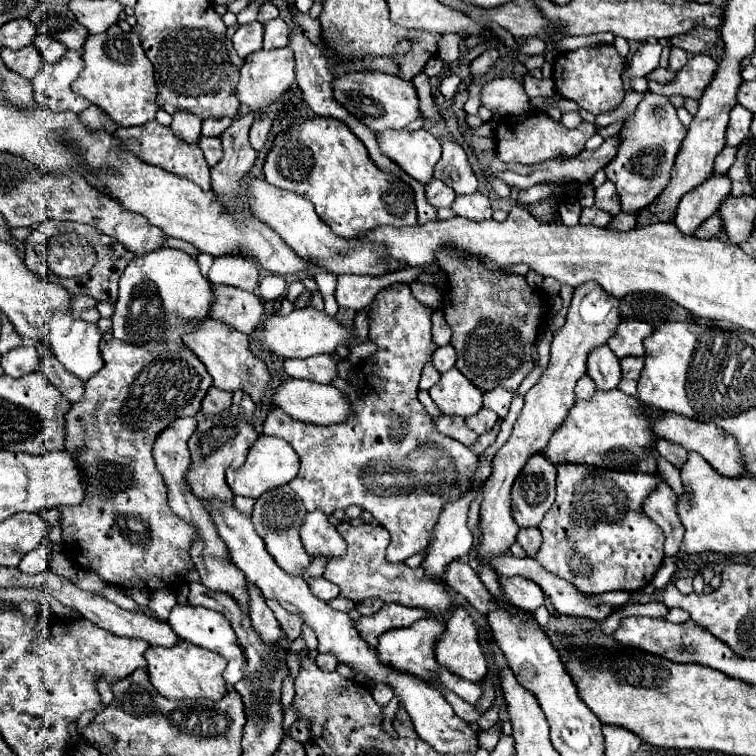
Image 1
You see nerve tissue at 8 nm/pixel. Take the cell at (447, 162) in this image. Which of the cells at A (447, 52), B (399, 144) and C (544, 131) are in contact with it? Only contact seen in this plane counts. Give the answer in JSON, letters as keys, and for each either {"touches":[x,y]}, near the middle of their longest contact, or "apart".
{"A":"apart","B":{"touches":[439,157]},"C":"apart"}

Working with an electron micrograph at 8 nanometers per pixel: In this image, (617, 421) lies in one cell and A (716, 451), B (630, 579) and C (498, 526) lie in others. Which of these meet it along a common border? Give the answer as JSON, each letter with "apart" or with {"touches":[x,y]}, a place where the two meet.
{"A":{"touches":[652,425]},"B":{"touches":[605,468]},"C":{"touches":[559,426]}}

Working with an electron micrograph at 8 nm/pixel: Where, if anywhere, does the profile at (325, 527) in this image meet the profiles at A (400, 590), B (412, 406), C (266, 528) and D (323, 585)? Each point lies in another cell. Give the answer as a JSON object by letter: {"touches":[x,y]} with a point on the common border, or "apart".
{"A":{"touches":[344,542]},"B":{"touches":[318,510]},"C":{"touches":[300,537]},"D":"apart"}

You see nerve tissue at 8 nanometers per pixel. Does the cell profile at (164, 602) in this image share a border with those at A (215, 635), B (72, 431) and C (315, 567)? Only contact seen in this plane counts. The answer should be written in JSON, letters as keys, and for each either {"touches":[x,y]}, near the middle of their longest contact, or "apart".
{"A":{"touches":[170,611]},"B":{"touches":[159,588]},"C":"apart"}

